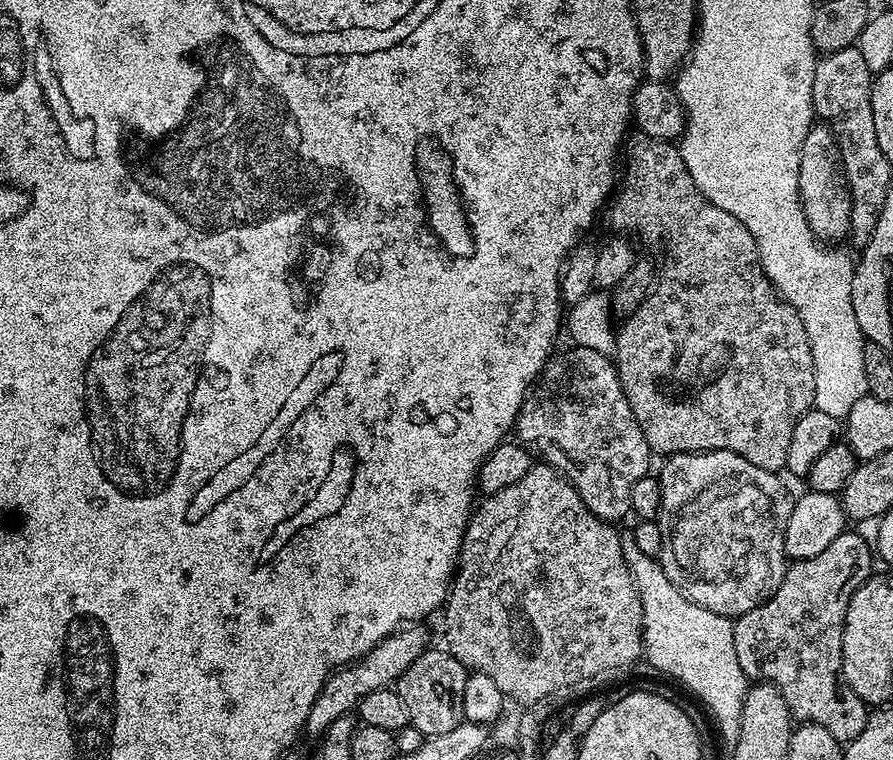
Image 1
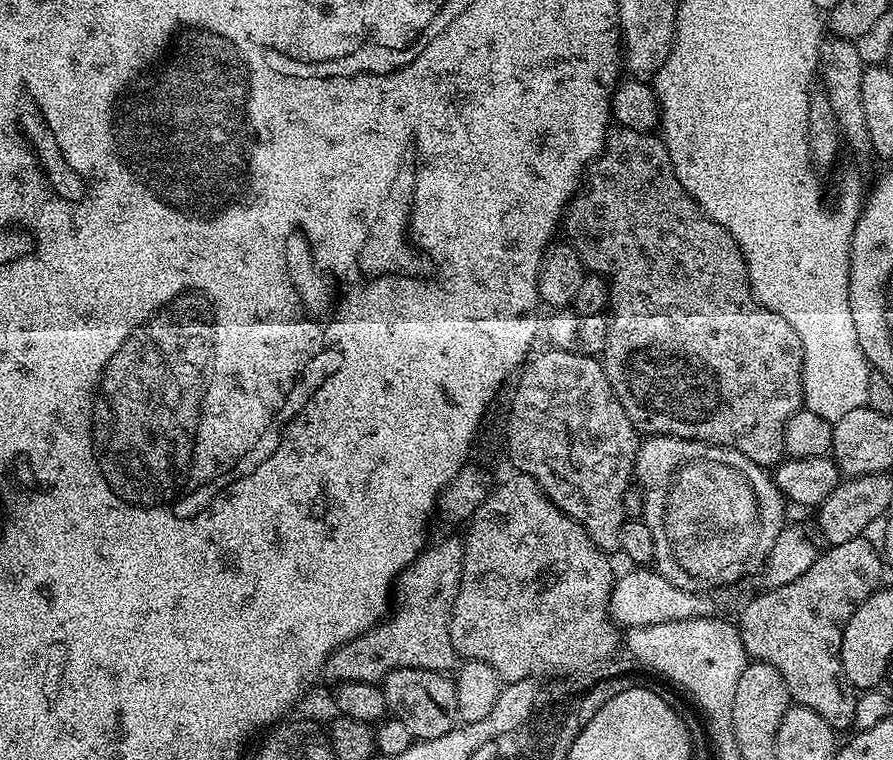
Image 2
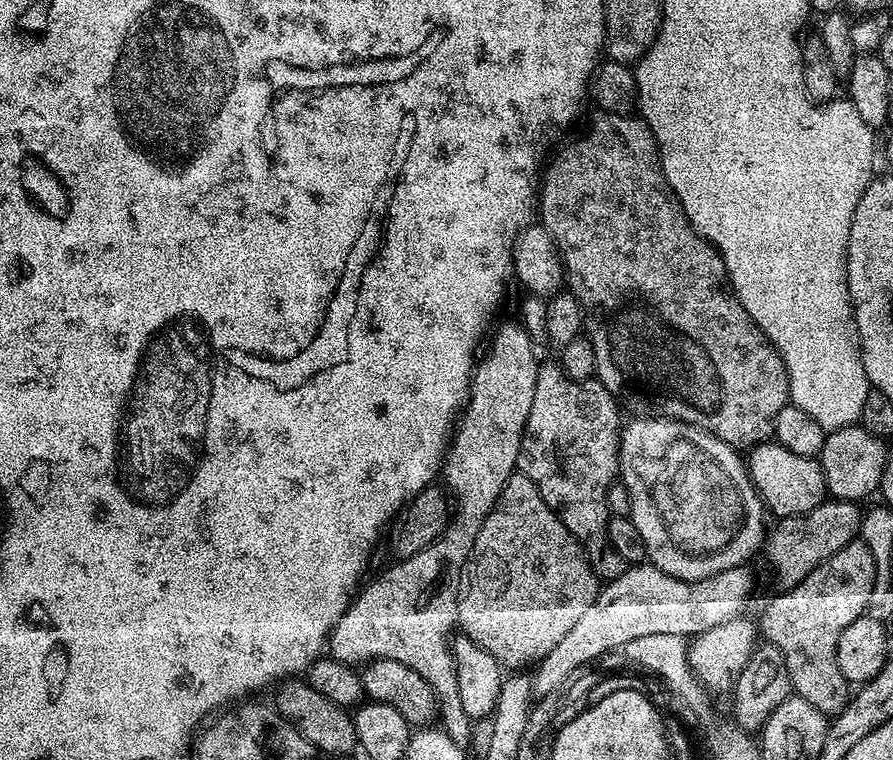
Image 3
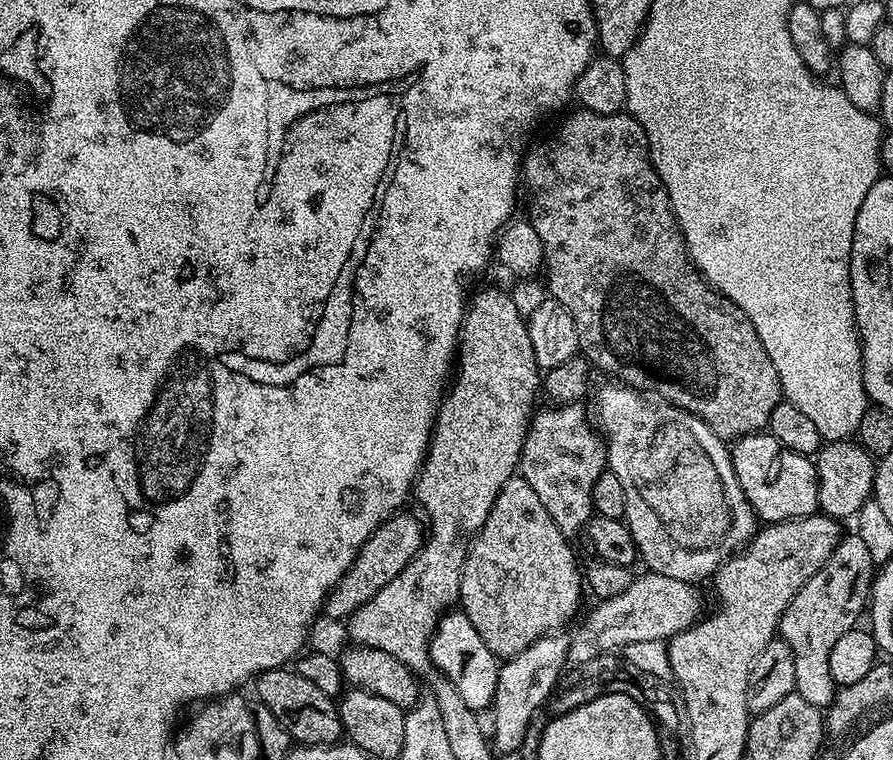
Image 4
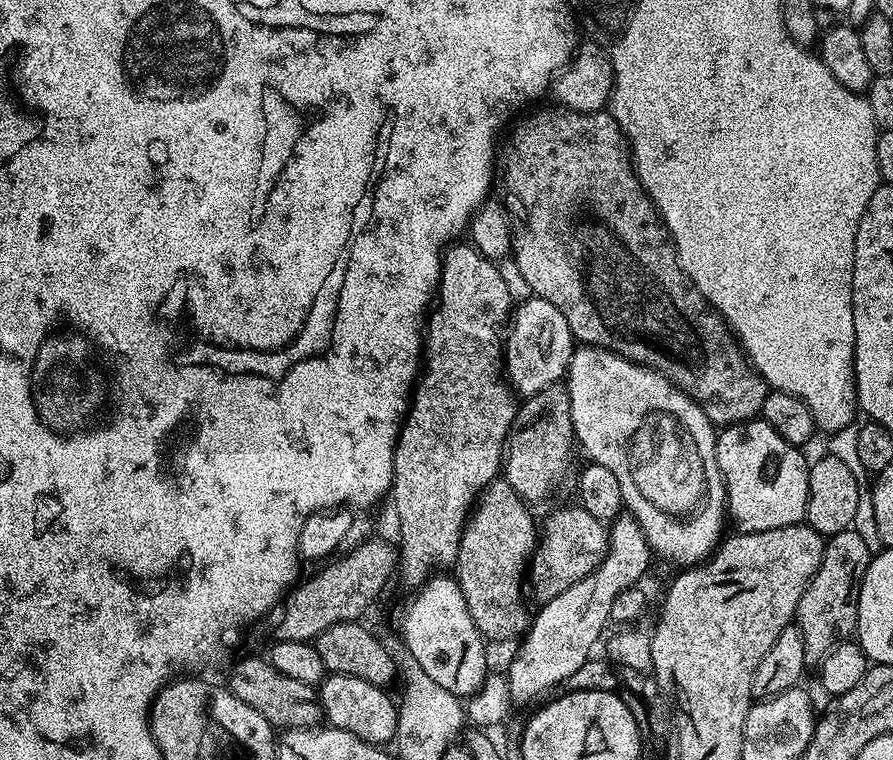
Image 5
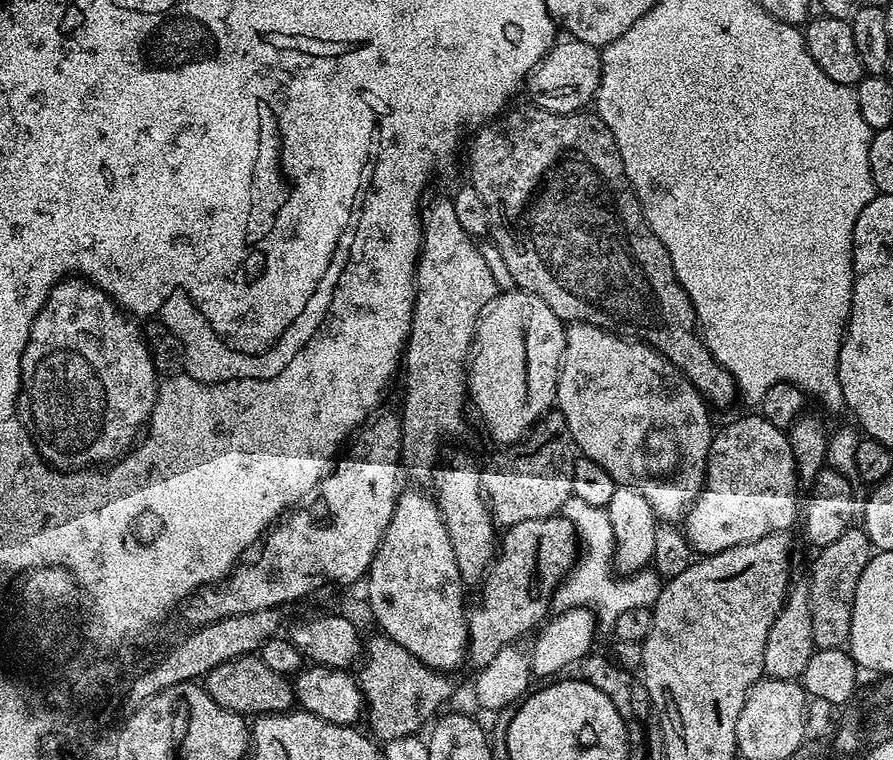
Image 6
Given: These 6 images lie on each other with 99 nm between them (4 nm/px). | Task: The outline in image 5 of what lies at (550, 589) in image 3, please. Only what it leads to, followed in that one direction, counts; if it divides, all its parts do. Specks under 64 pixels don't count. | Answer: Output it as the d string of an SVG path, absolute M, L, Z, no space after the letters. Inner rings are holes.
M497 478L480 493L475 505L474 511L469 515L468 523L464 525L464 533L460 538L460 545L458 546L458 554L456 555L456 562L454 565L454 575L460 582L460 589L466 598L466 606L470 610L470 618L474 618L474 626L478 626L478 630L489 641L492 640L512 640L523 637L524 633L528 630L530 623L530 612L520 605L520 579L525 579L526 565L531 561L532 553L535 552L538 543L538 520L532 517L532 512L526 501L512 489L502 478Z

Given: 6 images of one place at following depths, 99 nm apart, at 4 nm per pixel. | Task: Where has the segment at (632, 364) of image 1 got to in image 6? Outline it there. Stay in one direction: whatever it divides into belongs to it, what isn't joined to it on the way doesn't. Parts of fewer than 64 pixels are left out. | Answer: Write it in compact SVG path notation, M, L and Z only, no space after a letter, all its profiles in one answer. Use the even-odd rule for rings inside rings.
M528 106L525 112L505 111L499 118L485 124L479 132L475 133L473 140L476 141L468 152L468 176L472 179L470 188L478 194L478 198L482 198L482 202L486 202L488 236L491 243L498 246L498 254L502 254L517 289L542 298L542 302L546 302L546 306L554 310L559 320L573 324L593 324L608 332L615 332L618 336L635 338L642 344L649 344L655 352L665 356L698 389L709 405L717 404L718 407L724 408L732 399L734 401L737 399L734 378L712 357L710 350L704 345L704 338L700 335L696 322L696 308L690 302L686 290L682 290L682 286L676 281L674 266L670 262L670 254L666 246L662 246L662 242L645 222L644 211L640 208L636 192L626 178L620 151L614 142L614 134L610 134L606 122L602 122L600 116L588 110L558 114L547 112L545 108Z

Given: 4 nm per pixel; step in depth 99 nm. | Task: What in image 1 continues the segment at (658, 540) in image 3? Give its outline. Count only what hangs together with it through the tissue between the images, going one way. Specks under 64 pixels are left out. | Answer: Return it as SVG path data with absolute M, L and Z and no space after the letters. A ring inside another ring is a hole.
M714 450L713 452L679 452L676 456L667 457L663 461L664 469L658 472L662 500L660 502L660 514L658 523L660 532L664 535L662 550L658 557L661 566L664 567L666 578L681 592L687 600L693 600L698 606L706 610L714 610L714 614L735 618L754 610L759 604L765 604L778 590L778 586L784 580L786 557L784 554L784 535L786 534L786 522L790 518L792 500L786 489L780 485L780 476L774 472L767 472L754 462L746 462L733 452L726 450Z

